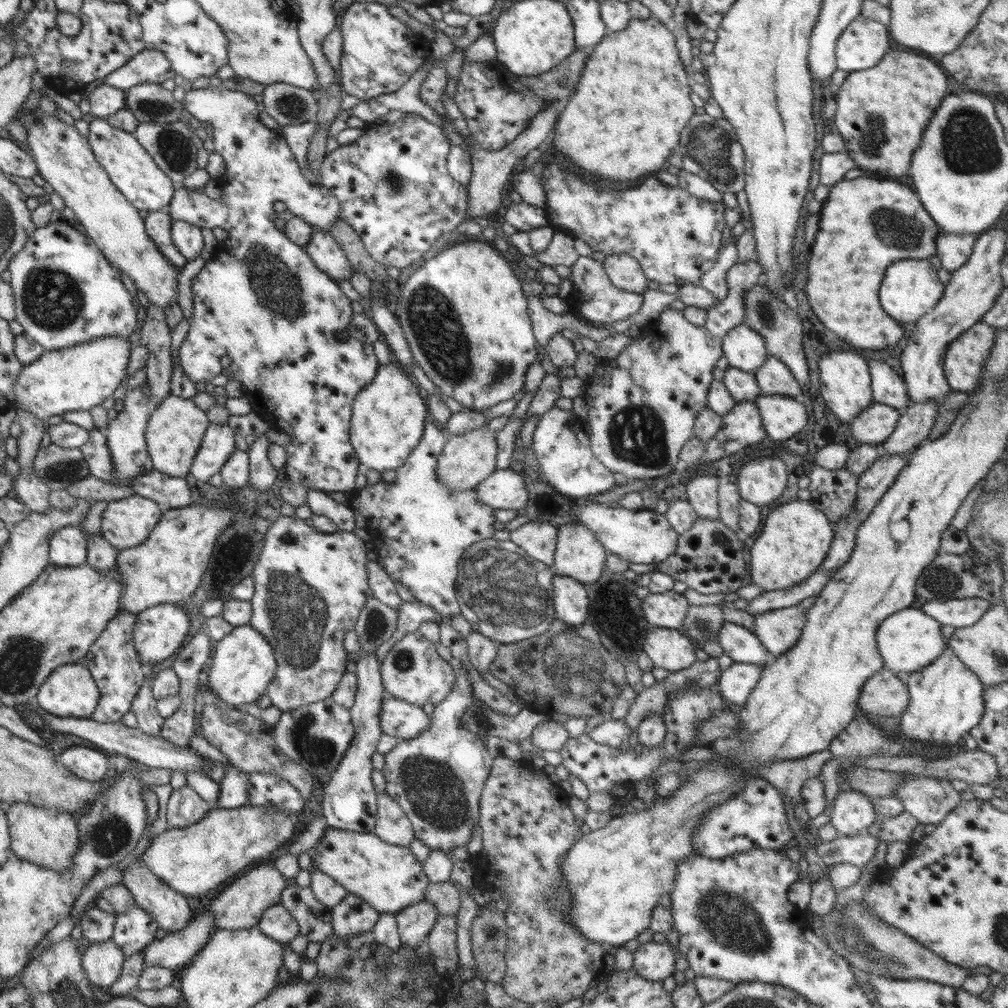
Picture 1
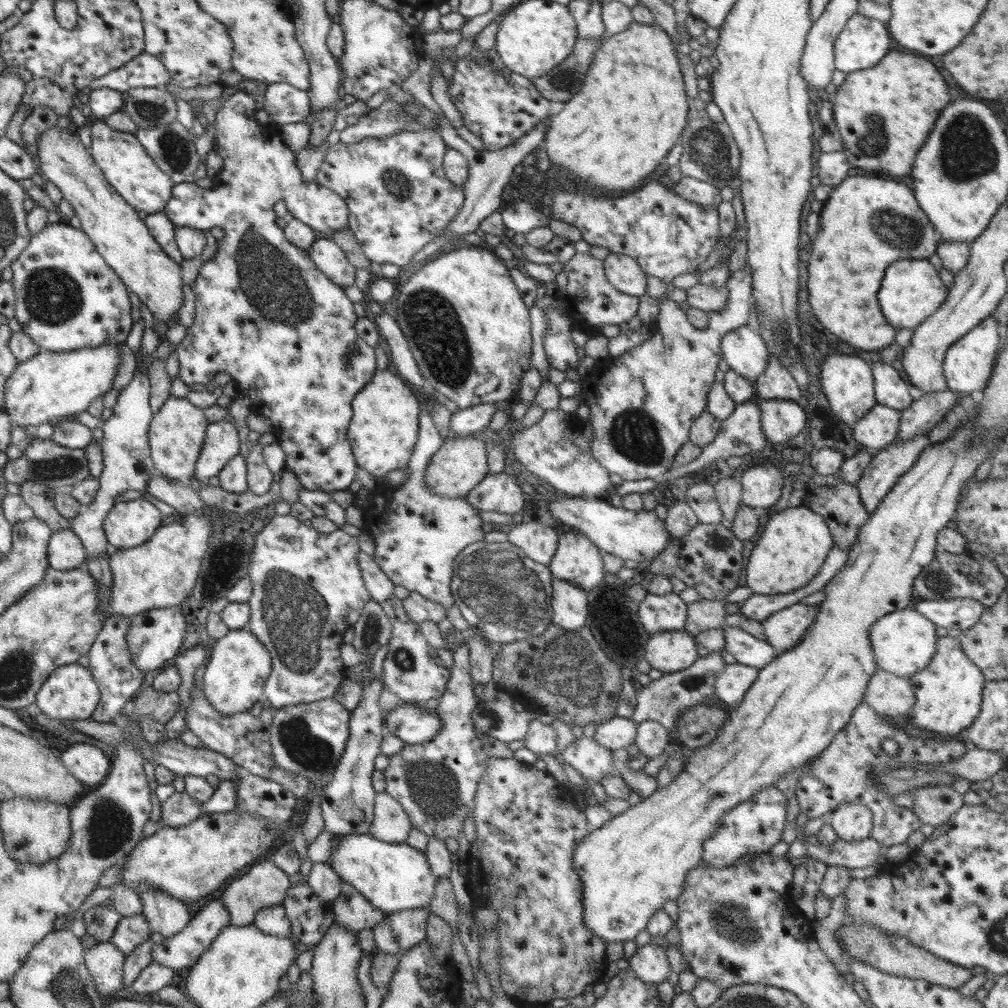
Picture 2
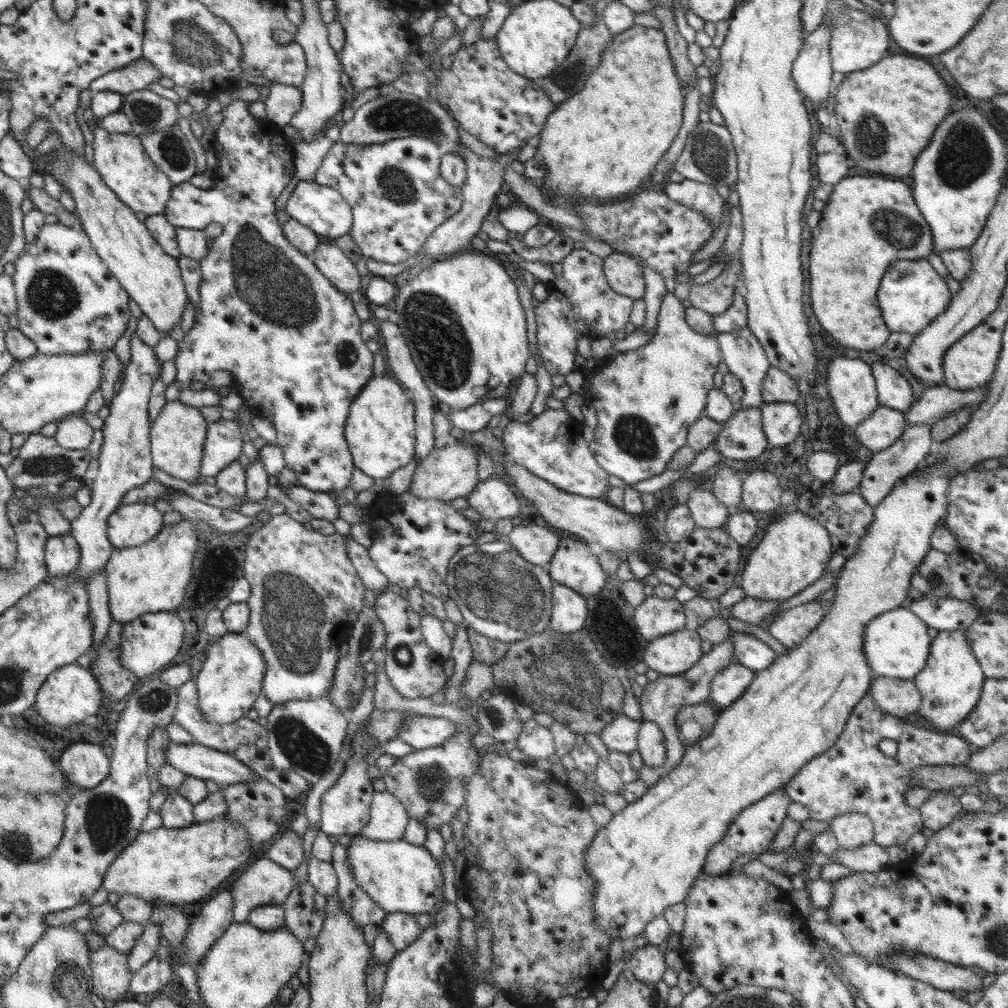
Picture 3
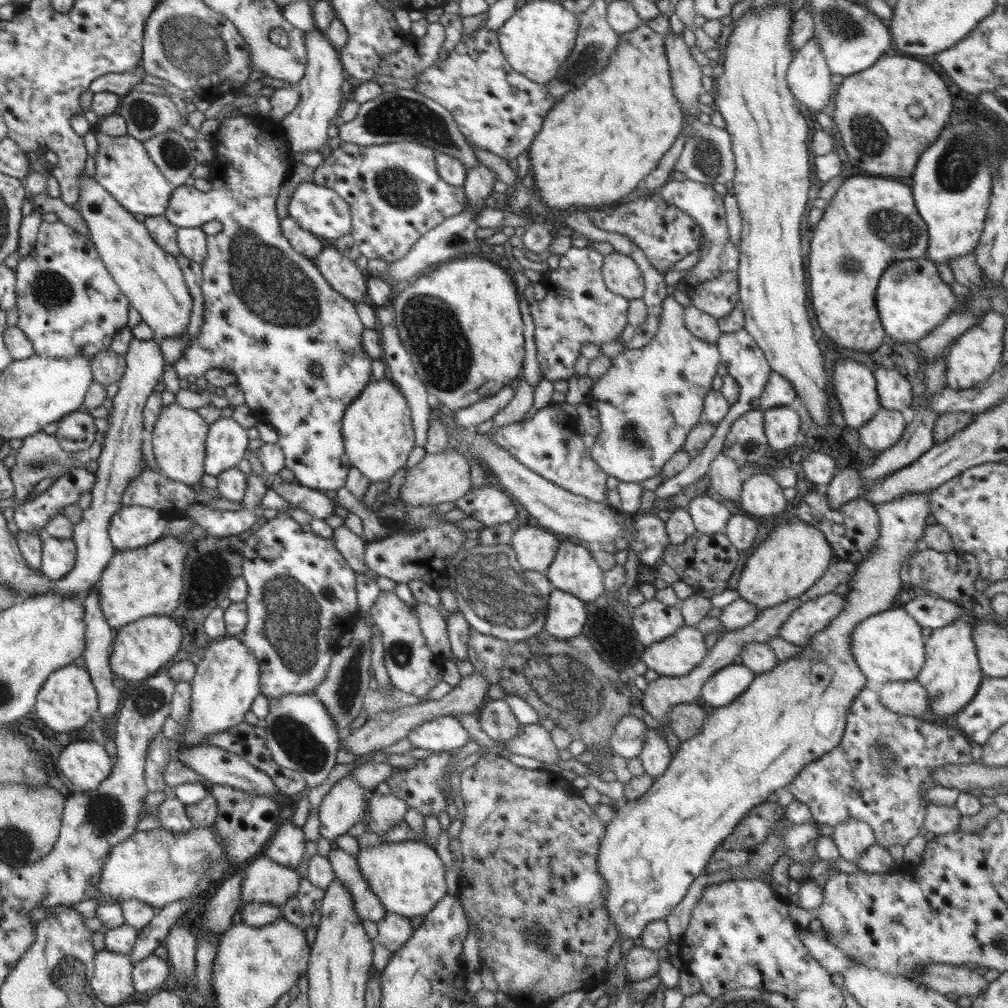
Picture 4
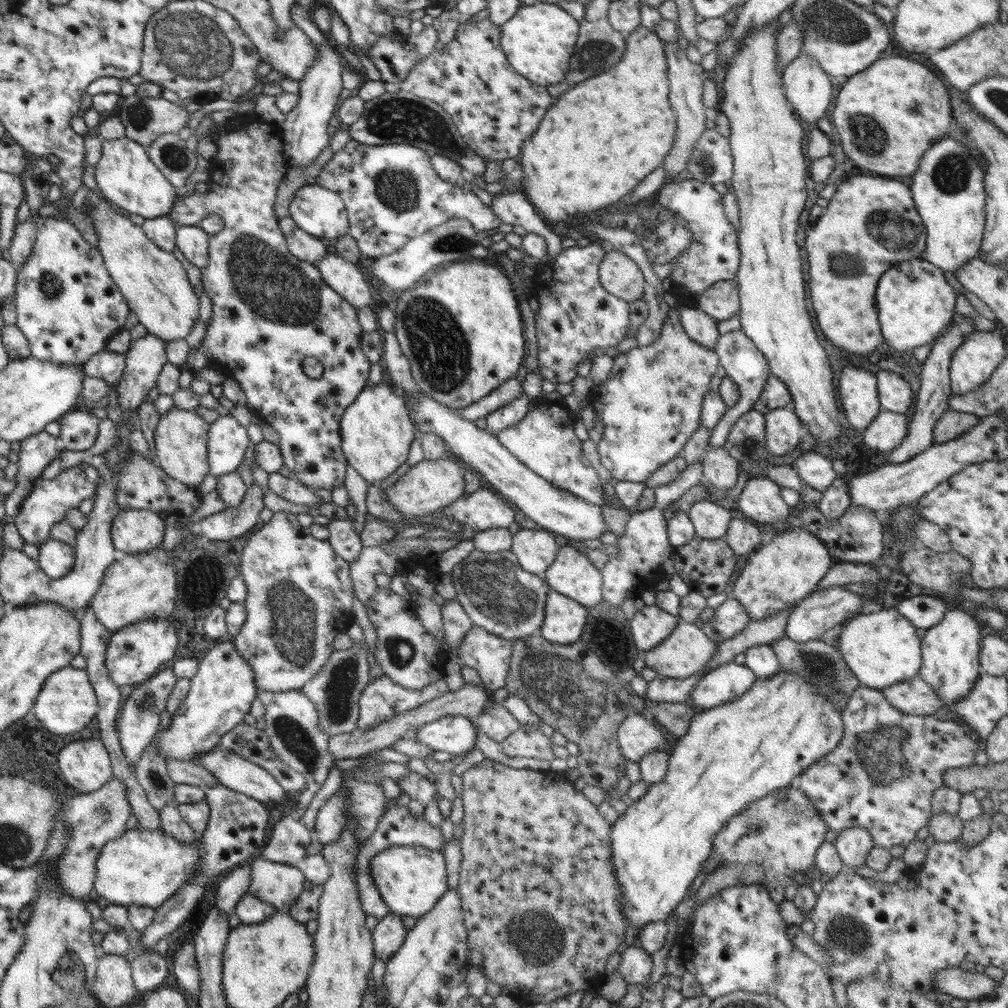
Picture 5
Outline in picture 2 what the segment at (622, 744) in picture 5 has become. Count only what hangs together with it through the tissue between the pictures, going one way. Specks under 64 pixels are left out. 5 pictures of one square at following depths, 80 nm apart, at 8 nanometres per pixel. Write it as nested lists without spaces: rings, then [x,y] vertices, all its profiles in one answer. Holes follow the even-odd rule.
[[[616,716],[597,726],[594,739],[600,746],[609,748],[611,751],[627,748],[635,742],[637,728],[637,723],[631,718]]]

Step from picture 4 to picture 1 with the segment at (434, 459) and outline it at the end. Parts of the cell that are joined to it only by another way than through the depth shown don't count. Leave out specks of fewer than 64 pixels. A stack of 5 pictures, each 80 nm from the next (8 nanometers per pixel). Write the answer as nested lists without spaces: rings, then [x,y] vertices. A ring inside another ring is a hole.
[[[488,426],[448,435],[448,440],[442,453],[436,461],[436,478],[452,492],[475,489],[488,476],[496,471],[496,440],[494,432]]]

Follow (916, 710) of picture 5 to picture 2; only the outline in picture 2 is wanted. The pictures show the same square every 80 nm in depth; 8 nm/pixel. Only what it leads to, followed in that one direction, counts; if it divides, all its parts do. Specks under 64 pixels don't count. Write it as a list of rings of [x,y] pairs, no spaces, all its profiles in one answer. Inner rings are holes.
[[[878,668],[868,681],[863,700],[886,717],[907,716],[914,706],[915,692],[908,678]]]

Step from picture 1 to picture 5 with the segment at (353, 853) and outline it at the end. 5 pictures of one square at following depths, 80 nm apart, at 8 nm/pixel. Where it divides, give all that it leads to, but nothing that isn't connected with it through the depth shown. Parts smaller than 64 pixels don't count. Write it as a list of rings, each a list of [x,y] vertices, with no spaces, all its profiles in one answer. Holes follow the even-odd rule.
[[[420,845],[391,846],[375,854],[369,862],[374,884],[388,905],[389,912],[398,917],[420,919],[449,889],[446,855]]]

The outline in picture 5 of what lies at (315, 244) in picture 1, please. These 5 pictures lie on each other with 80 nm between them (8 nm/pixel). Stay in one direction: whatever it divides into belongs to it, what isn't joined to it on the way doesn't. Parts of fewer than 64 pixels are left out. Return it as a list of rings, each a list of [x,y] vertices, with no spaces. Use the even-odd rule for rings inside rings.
[[[326,253],[313,265],[321,272],[324,282],[356,310],[374,302],[370,285],[364,280],[367,272],[360,270],[357,264],[336,253]]]

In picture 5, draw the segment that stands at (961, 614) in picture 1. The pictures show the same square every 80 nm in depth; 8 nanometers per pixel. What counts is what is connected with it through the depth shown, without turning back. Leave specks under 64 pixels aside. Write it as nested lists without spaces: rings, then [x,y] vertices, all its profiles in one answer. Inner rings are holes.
[[[933,593],[912,596],[902,600],[896,610],[900,611],[916,628],[928,630],[936,626],[947,613],[948,602]]]

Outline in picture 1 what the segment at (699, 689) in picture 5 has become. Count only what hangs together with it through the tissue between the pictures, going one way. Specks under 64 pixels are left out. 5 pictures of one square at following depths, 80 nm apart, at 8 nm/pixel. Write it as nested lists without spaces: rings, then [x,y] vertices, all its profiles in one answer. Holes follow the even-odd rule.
[[[735,662],[726,670],[721,671],[717,685],[724,700],[736,706],[744,706],[760,680],[763,667],[757,664]]]

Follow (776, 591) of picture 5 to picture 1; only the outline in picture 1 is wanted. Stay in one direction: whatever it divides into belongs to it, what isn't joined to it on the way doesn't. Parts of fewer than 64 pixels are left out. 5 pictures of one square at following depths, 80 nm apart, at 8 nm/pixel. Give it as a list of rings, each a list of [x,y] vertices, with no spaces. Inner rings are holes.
[[[792,498],[786,504],[774,508],[751,547],[752,584],[764,592],[790,588],[808,580],[810,575],[820,571],[833,538],[834,531],[828,518],[816,510],[809,500]]]

